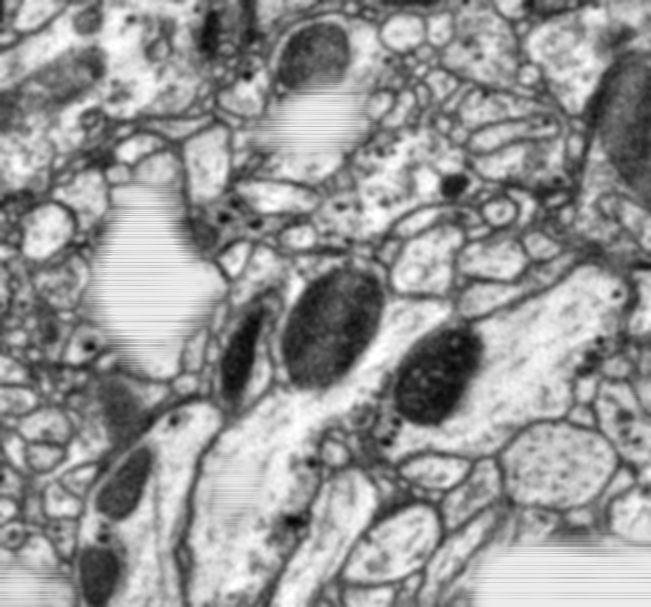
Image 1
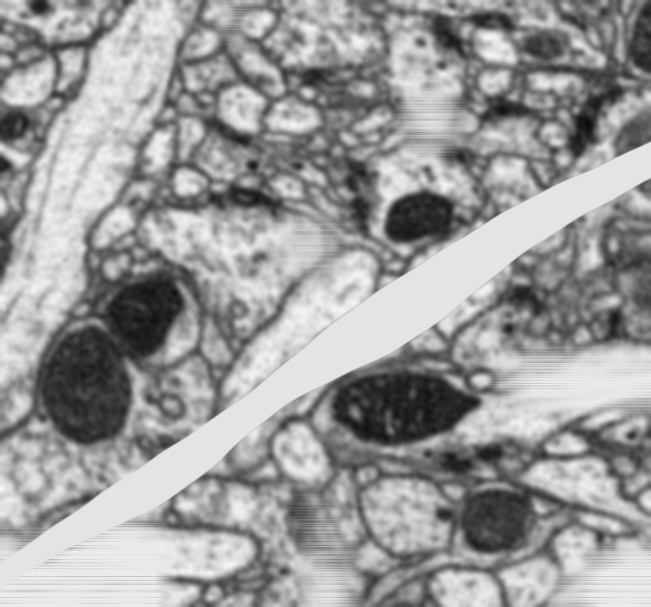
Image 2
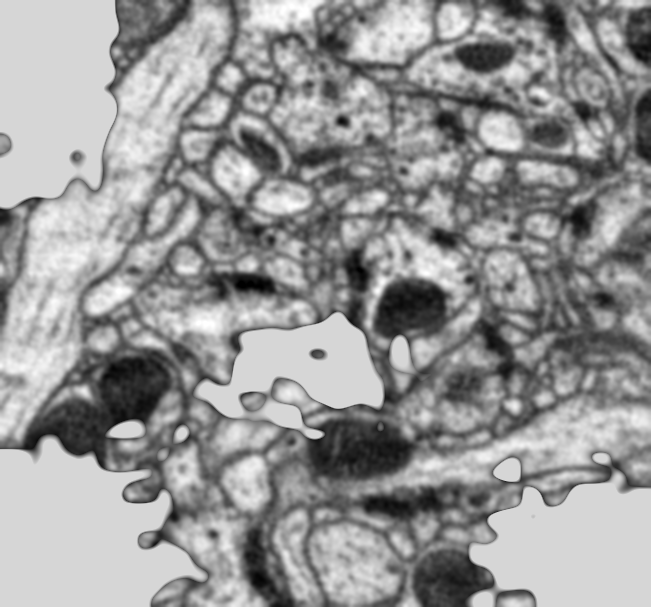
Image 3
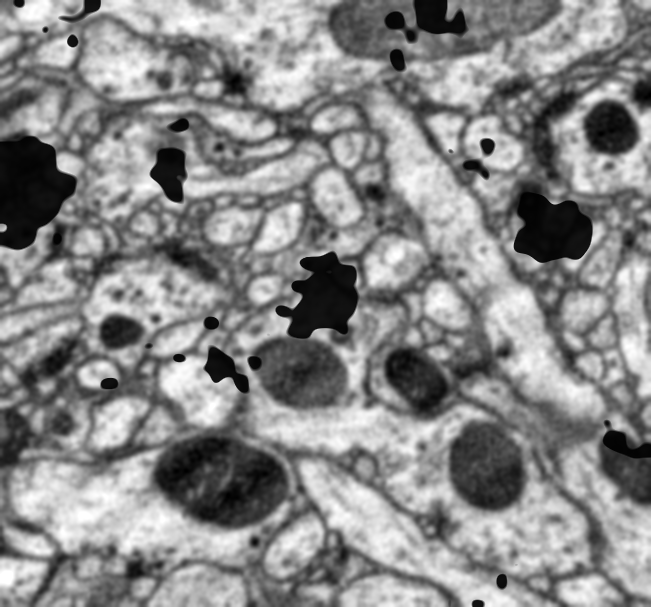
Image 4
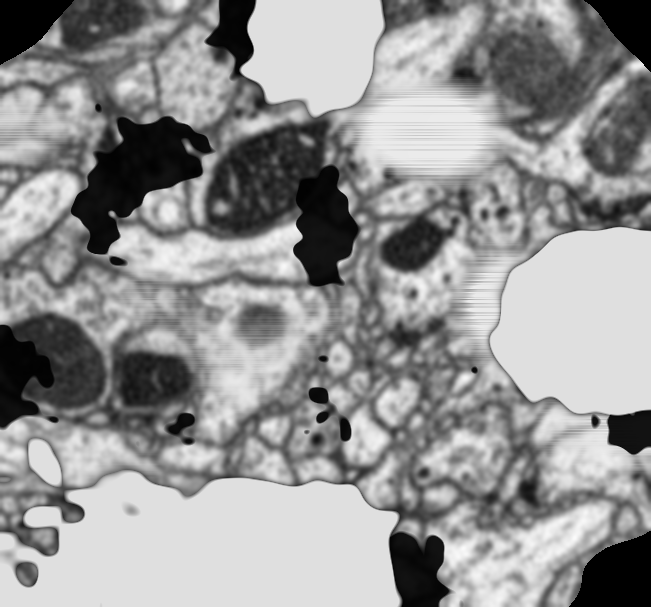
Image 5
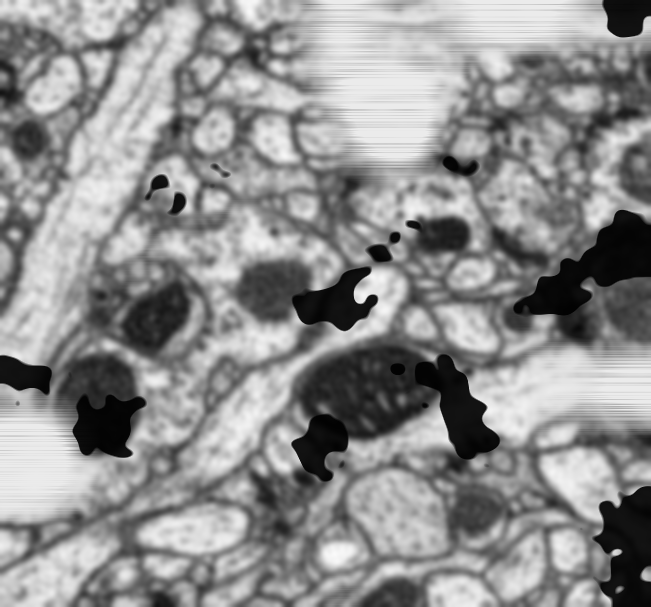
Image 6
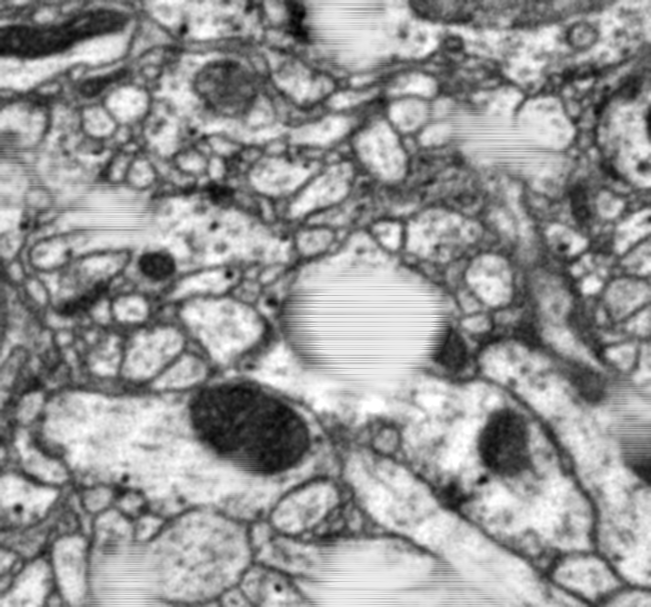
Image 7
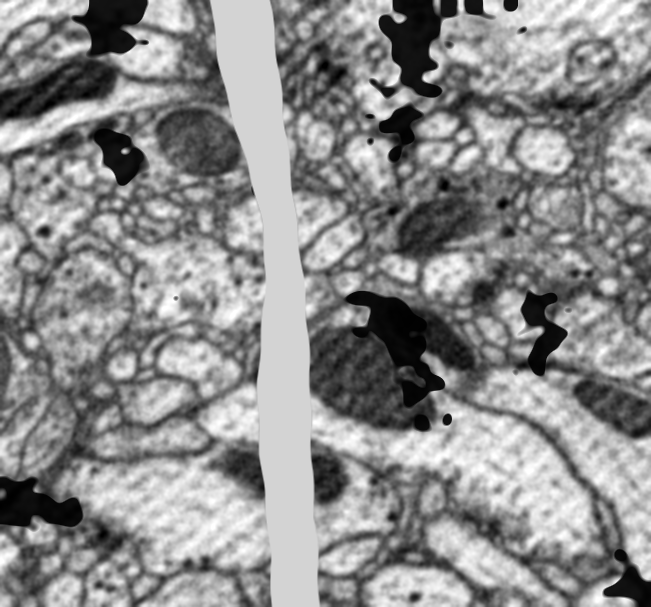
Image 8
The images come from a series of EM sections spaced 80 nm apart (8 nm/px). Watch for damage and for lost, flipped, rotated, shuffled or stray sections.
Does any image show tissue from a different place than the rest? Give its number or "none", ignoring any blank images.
none

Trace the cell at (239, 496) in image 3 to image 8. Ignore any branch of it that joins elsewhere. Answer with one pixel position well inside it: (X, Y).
(344, 561)

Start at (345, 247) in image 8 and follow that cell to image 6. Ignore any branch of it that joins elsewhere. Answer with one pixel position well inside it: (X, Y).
(271, 134)

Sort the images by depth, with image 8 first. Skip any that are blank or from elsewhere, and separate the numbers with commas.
8, 1, 7, 4, 6, 5, 2, 3

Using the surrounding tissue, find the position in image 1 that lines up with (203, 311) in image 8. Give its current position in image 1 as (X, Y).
(402, 206)

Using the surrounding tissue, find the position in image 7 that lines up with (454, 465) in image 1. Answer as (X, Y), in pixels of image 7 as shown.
(281, 514)

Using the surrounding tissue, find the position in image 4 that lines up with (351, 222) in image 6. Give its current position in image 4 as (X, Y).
(216, 311)

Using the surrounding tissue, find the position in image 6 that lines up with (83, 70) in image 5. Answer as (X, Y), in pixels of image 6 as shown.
(318, 594)

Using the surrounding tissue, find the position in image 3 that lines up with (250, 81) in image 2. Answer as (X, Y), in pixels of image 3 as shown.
(253, 156)

